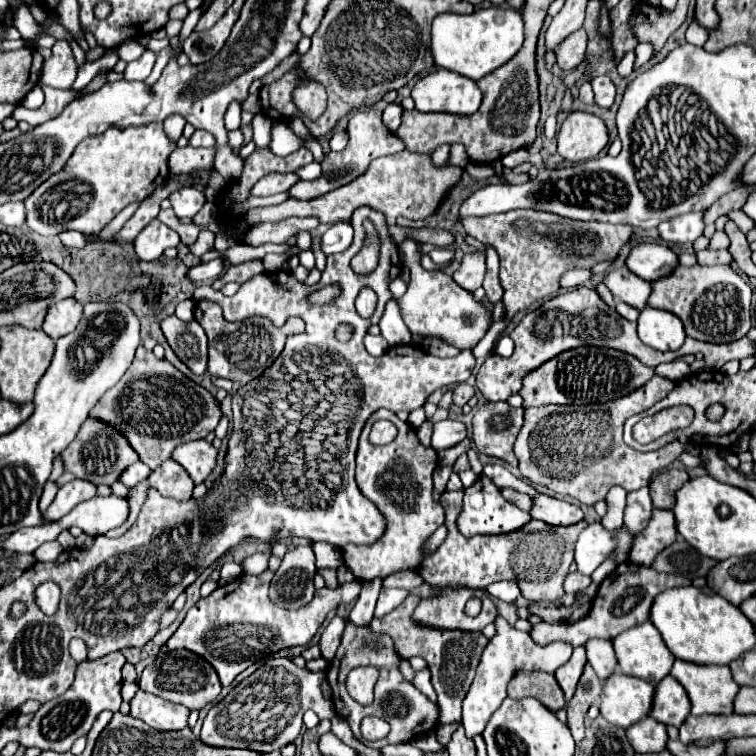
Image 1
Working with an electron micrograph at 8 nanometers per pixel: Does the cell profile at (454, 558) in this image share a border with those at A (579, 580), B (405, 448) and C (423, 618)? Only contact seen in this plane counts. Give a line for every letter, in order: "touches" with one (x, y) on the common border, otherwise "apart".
A: touches (563, 583)
B: touches (443, 511)
C: touches (463, 587)

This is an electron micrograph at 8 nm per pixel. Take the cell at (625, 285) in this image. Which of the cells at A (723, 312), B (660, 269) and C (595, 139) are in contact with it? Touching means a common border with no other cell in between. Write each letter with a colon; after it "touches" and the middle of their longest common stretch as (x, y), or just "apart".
A: touches (649, 294)
B: touches (637, 275)
C: apart

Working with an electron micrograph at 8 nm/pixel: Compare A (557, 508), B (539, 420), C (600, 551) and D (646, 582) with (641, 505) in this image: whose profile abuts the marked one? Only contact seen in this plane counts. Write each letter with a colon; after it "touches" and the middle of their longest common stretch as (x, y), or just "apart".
A: apart
B: touches (637, 489)
C: touches (629, 530)
D: apart

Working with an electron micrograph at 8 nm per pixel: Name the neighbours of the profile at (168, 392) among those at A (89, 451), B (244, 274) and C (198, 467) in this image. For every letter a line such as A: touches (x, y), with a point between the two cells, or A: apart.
A: touches (118, 434)
B: apart
C: touches (184, 441)

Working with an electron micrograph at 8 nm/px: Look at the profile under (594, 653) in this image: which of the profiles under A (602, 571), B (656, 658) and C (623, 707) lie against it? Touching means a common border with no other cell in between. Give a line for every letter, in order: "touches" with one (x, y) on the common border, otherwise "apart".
A: apart
B: touches (614, 654)
C: touches (610, 675)

